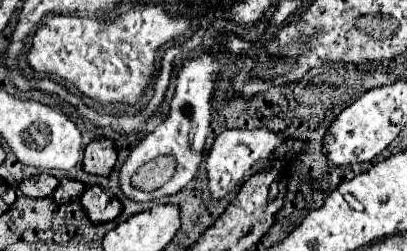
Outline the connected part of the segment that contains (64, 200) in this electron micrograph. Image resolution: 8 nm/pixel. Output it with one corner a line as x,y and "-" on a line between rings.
62,178
52,194
54,202
60,204
68,204
68,202
76,202
84,192
84,184
78,180
70,180
70,178

